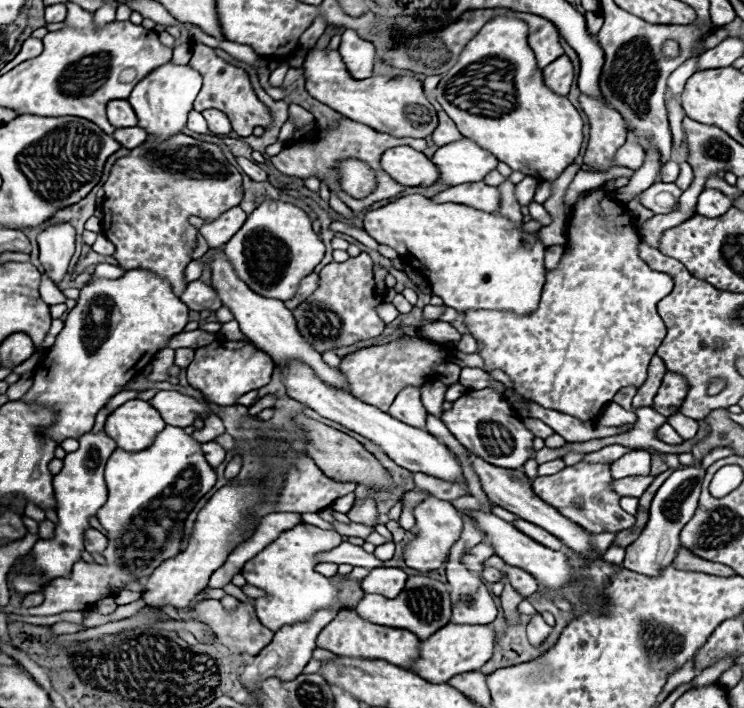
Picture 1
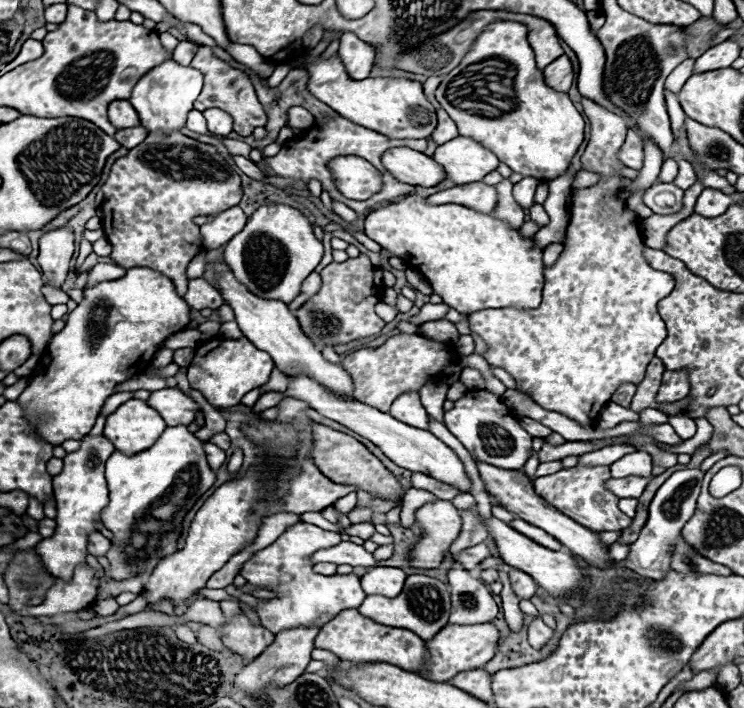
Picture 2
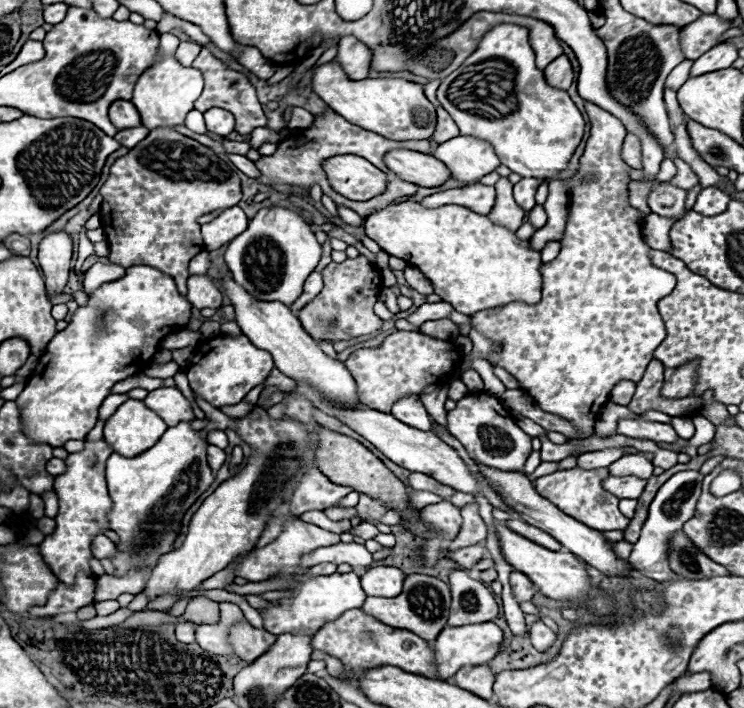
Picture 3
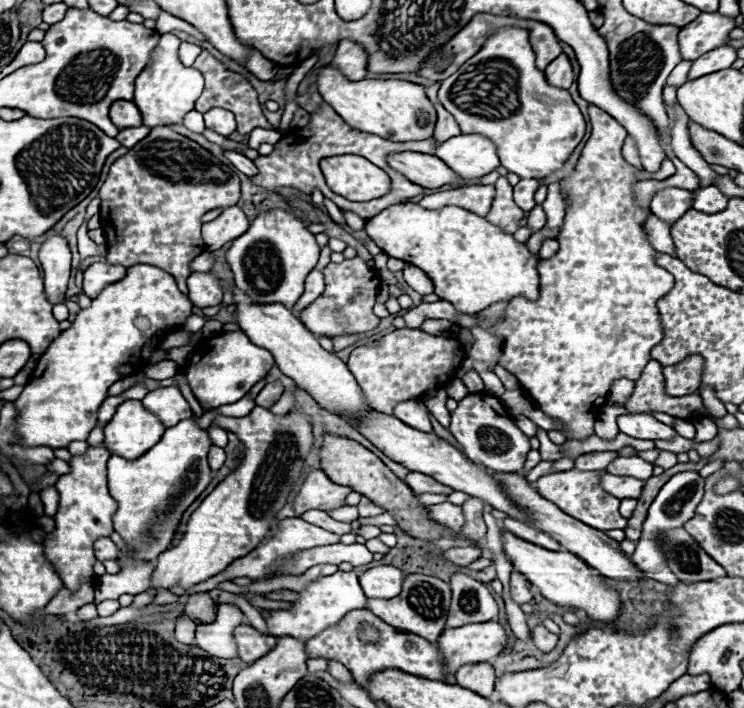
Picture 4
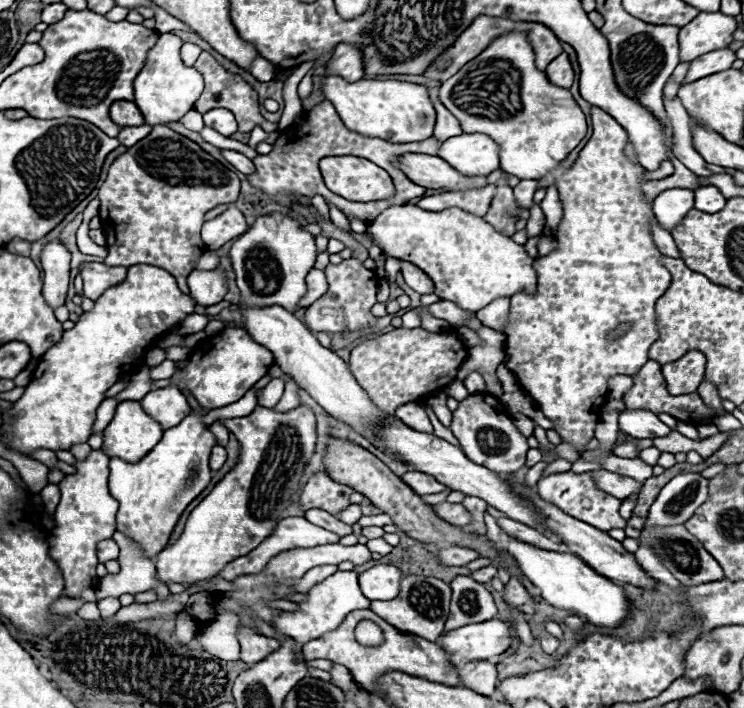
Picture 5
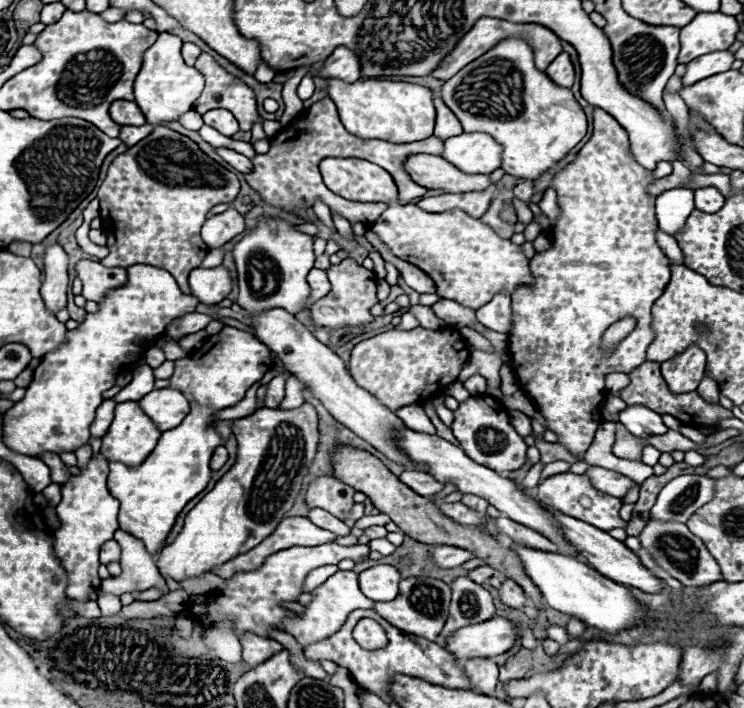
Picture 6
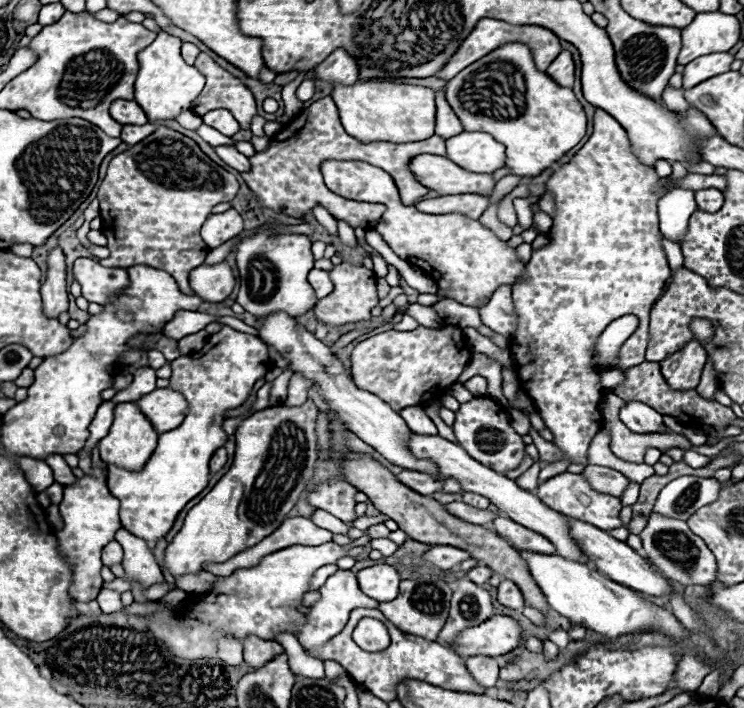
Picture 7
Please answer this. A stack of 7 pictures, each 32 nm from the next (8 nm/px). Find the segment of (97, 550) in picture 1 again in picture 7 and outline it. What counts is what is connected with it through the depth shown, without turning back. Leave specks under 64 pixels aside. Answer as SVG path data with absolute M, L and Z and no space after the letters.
M112 540L108 546L104 546L104 550L102 550L102 562L108 568L114 566L114 564L122 564L122 546L116 540Z

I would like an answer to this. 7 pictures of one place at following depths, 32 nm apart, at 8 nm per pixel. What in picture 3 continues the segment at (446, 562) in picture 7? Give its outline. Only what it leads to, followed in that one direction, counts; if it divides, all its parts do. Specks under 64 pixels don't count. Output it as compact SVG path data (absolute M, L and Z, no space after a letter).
M476 544L476 546L468 546L468 548L460 548L460 550L448 550L446 558L450 558L452 562L456 562L462 568L472 568L478 560L482 560L486 556L486 548L484 544Z

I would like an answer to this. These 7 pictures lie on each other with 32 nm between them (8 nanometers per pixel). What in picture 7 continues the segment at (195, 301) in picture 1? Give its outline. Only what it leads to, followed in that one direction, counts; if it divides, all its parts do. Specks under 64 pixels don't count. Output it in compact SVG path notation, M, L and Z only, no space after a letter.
M220 262L212 266L202 264L192 270L190 284L200 298L206 298L206 302L222 302L230 296L236 282L232 268L226 262Z

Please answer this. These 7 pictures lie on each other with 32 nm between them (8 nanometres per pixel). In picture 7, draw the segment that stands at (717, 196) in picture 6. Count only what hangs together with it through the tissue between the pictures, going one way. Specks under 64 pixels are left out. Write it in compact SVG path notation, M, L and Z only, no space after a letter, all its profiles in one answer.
M706 188L706 190L698 190L698 192L696 192L698 210L716 212L716 210L722 208L722 202L724 202L724 196L722 196L722 192L716 190L716 188Z

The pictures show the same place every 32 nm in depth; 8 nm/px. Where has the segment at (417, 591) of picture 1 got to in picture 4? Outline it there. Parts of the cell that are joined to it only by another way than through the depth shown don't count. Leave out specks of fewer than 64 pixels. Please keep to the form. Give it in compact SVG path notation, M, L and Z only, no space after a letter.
M410 574L404 578L404 588L400 596L390 598L390 600L370 600L366 608L394 628L408 630L430 642L436 642L446 624L446 616L450 608L450 586L434 576Z

